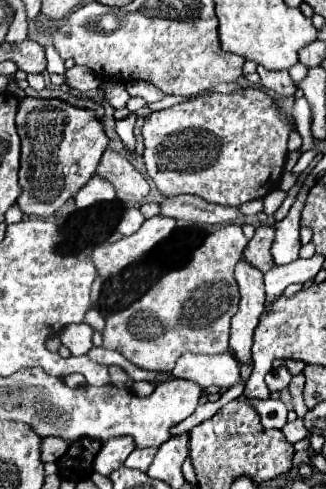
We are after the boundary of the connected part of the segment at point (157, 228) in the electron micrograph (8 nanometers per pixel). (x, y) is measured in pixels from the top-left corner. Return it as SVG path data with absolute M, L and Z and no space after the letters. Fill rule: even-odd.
M156 215L156 217L146 219L134 235L122 237L116 243L96 245L92 252L92 261L98 275L103 281L106 281L112 275L120 273L126 265L142 259L160 241L168 239L168 235L172 235L174 227L176 227L176 219Z

